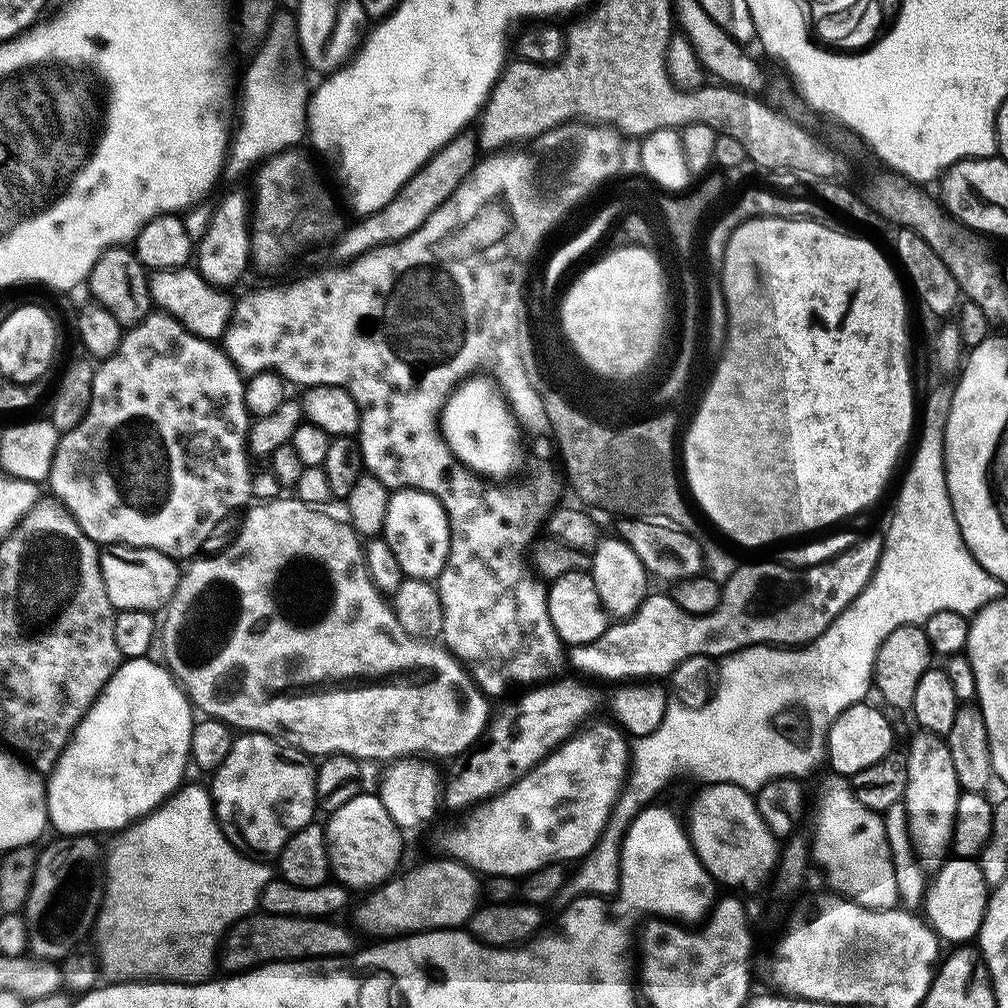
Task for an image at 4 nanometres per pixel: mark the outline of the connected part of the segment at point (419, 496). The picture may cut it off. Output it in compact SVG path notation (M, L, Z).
M413 488L393 491L388 497L386 522L382 539L394 550L398 566L402 566L405 577L414 580L435 581L442 574L450 550L448 516L434 496Z

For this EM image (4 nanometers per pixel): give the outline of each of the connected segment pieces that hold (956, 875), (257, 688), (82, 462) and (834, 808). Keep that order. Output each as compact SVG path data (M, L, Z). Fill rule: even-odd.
M948 858L935 874L936 884L931 883L927 887L926 899L922 905L928 923L941 941L971 941L968 939L971 936L973 939L980 931L990 895L990 885L979 863L972 858Z
M295 498L260 502L252 507L247 509L248 517L245 518L232 548L218 553L217 556L208 556L205 560L193 559L189 563L193 564L183 569L180 585L166 605L168 617L162 620L162 644L164 640L164 652L168 655L166 664L172 675L182 685L189 701L199 711L201 708L204 711L201 713L205 717L222 720L225 724L231 724L236 730L264 732L268 736L275 736L291 747L300 749L309 757L323 758L333 756L335 752L341 752L347 756L354 756L361 762L367 762L367 760L391 762L401 758L412 758L417 754L427 754L432 757L456 756L459 752L467 753L485 735L486 725L490 720L488 704L484 701L485 693L478 687L475 679L470 678L465 669L464 673L459 668L461 665L457 657L435 643L415 640L413 636L406 634L406 630L402 630L389 601L388 604L384 601L387 599L374 586L370 578L368 565L364 562L361 537L356 535L352 525L343 519L335 520L334 517L327 516L319 507L303 504ZM364 660L384 660L384 668L390 670L386 682L368 682L365 683L368 684L365 688L352 686L357 683L352 677L352 668L356 668L356 664L364 668Z
M159 310L153 311L141 324L127 329L121 335L120 346L115 354L107 357L97 367L92 387L92 401L82 422L78 422L78 426L63 433L56 447L54 462L47 479L47 483L52 484L51 495L64 504L78 524L82 526L85 534L91 540L95 540L97 545L127 544L129 548L153 548L155 552L161 552L173 558L195 557L199 553L196 551L211 538L212 531L223 522L226 516L231 514L232 508L242 507L243 509L252 500L252 472L250 467L248 468L250 457L246 447L250 417L248 408L244 405L244 385L245 381L241 373L233 367L223 347L203 340L192 332L187 332L173 316L165 316ZM184 440L192 440L193 446L201 448L204 453L194 453L192 461L188 457L188 448L184 445ZM195 463L204 463L204 476L196 469Z
M828 776L822 790L818 831L812 839L813 859L824 868L833 891L872 911L889 911L899 903L899 896L883 817L857 799L847 777Z

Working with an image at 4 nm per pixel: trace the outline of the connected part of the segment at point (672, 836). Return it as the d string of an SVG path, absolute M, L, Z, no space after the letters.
M658 805L642 808L621 841L616 906L622 912L652 912L668 920L691 924L711 911L718 896L717 885L697 859L681 821L679 824L670 809Z

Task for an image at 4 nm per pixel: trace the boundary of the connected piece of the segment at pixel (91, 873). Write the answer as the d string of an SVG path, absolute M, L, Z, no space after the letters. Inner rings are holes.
M68 834L56 838L45 852L39 853L36 861L36 873L32 879L32 889L22 909L22 915L28 921L27 951L40 962L60 962L77 947L84 935L93 931L96 918L100 914L100 905L104 903L106 880L102 875L102 848L95 844L88 834Z

